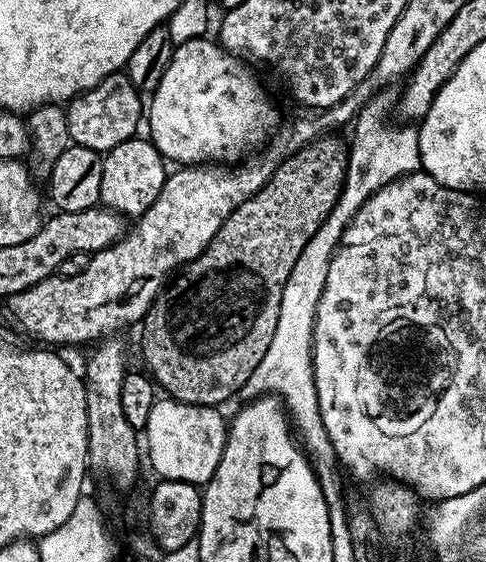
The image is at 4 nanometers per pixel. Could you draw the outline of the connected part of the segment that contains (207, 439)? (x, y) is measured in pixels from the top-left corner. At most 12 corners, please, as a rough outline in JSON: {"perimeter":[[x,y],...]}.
{"perimeter":[[157,397],[142,434],[161,479],[207,484],[228,443],[215,406]]}

